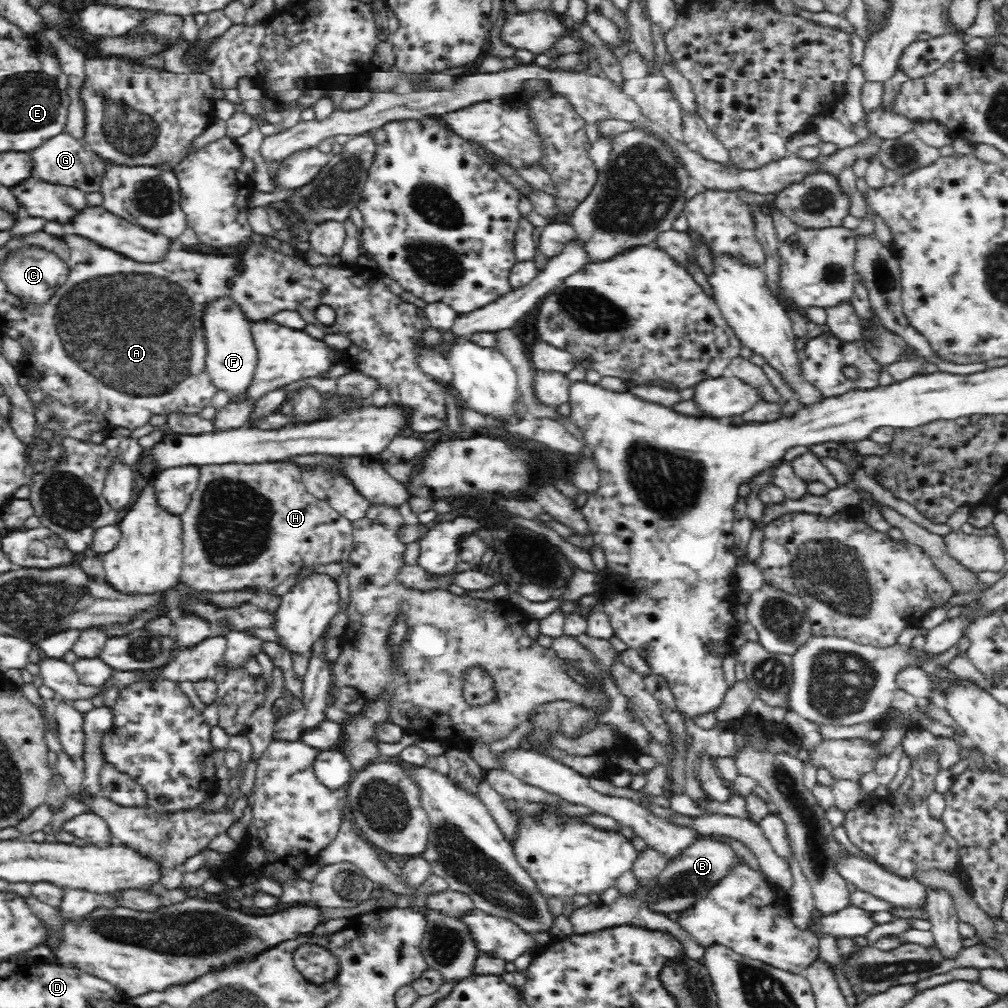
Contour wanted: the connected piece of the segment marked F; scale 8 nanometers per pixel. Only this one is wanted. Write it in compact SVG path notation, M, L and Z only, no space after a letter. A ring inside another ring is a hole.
M230 295L216 297L203 308L201 314L203 337L205 338L205 365L217 390L226 390L234 399L245 391L254 374L257 350L252 334L253 320L246 317L244 309Z

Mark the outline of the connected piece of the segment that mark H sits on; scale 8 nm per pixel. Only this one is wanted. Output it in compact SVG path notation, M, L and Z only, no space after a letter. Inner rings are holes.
M228 462L228 464L206 464L198 467L200 478L198 478L198 486L191 497L190 505L184 515L179 516L182 522L182 541L183 541L183 568L181 580L186 581L188 586L193 589L202 591L235 591L236 589L258 589L258 592L274 592L274 588L282 584L290 574L296 574L301 568L306 566L320 566L332 562L346 563L350 553L356 547L354 539L353 522L344 518L334 508L325 501L314 497L306 489L302 470L292 463L284 462L260 462L257 464L235 464Z

